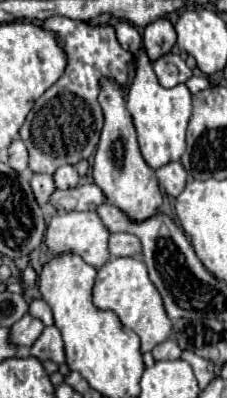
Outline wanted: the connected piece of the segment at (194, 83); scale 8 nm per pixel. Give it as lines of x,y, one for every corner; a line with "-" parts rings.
189,77
187,81
185,81
185,85
189,87
189,91
195,95
195,93
199,93
201,89
207,89
209,87
209,81
207,81
207,77

